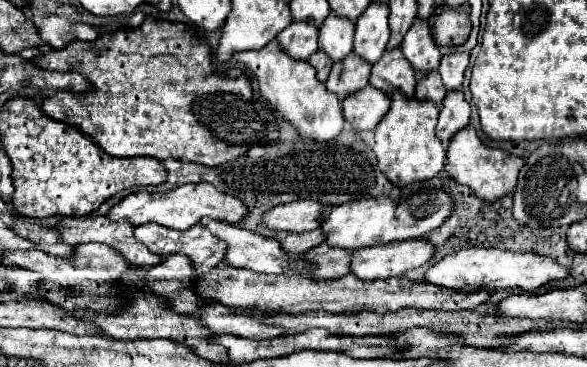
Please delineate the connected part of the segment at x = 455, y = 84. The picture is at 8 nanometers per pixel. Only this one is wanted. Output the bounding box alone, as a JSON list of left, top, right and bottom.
[439,53,469,91]

